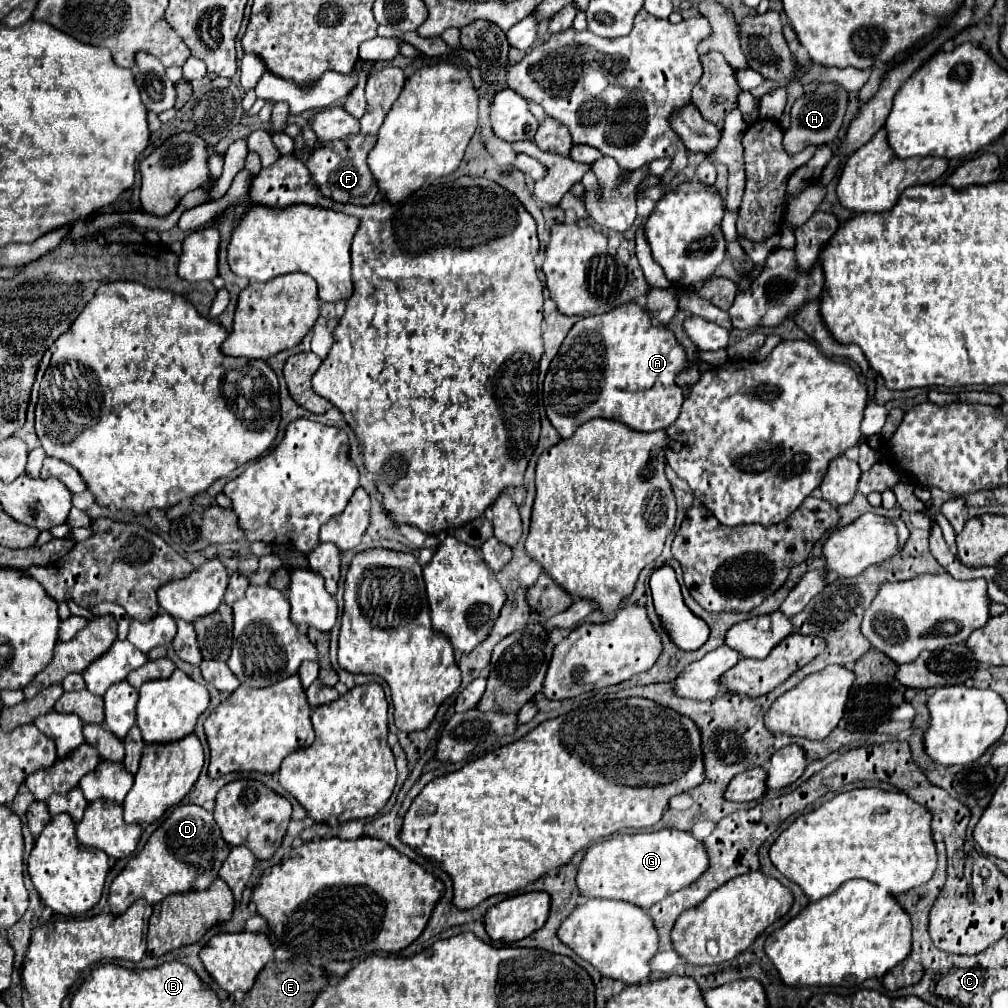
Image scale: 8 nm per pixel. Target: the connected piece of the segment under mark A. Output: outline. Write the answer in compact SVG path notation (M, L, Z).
M634 301L618 305L602 315L582 317L566 335L546 375L544 381L546 415L562 439L570 437L582 423L594 417L622 421L636 431L666 429L680 415L680 405L684 397L682 389L676 385L676 377L682 371L686 371L686 367L688 367L686 351L676 341L674 333L666 327L652 325L650 315L646 315L646 311Z

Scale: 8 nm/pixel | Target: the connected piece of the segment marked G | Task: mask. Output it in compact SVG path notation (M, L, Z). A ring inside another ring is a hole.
M660 829L652 833L618 835L592 845L580 863L576 885L584 897L620 899L648 911L654 903L698 881L706 869L708 851L702 841L686 831Z

